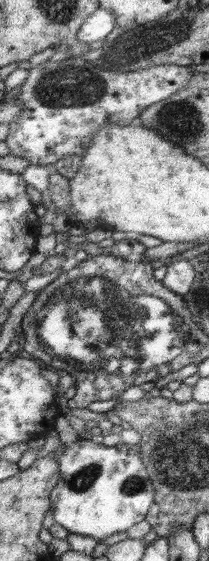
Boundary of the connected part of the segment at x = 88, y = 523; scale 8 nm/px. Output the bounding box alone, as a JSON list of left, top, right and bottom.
[51,439,153,542]

